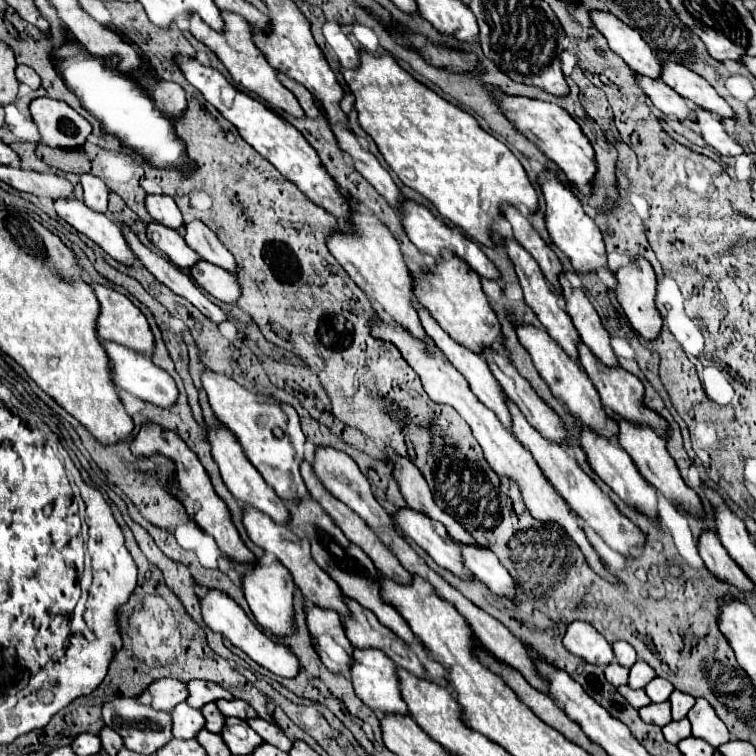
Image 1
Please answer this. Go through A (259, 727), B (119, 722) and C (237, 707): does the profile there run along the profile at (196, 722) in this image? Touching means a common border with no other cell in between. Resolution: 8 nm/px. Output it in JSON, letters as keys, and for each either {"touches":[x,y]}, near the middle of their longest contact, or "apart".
{"A":"apart","B":{"touches":[172,723]},"C":"apart"}

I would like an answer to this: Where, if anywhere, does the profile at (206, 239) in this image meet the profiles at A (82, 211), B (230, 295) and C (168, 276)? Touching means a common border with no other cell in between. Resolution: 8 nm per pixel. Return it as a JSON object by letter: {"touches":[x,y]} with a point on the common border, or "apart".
{"A":"apart","B":{"touches":[217,265]},"C":"apart"}

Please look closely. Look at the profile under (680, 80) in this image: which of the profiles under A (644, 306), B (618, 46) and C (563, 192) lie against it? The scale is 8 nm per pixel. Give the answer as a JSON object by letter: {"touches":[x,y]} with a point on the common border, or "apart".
{"A":"apart","B":{"touches":[660,68]},"C":"apart"}

